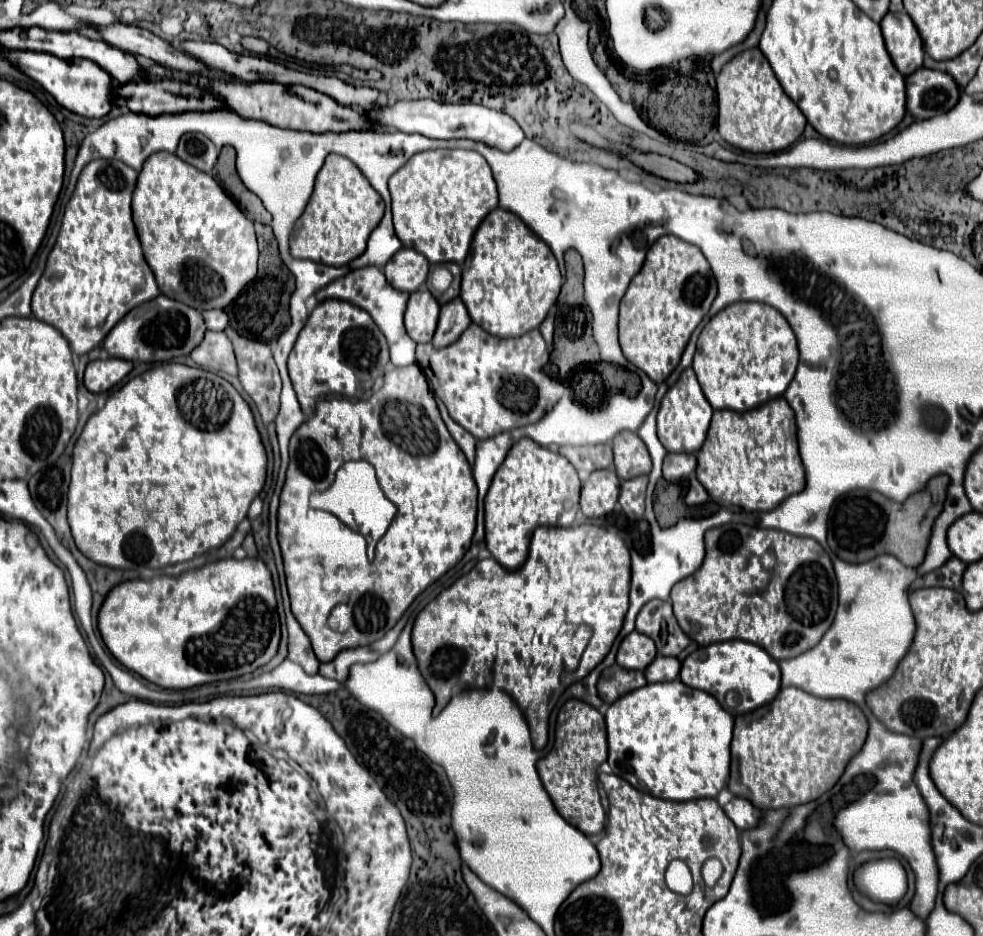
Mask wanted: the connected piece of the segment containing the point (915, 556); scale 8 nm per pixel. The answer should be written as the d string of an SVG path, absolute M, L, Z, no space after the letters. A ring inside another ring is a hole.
M935 475L927 481L925 489L913 493L907 499L907 503L899 505L889 501L877 491L849 491L837 497L829 513L829 535L827 535L829 547L835 551L839 559L849 563L863 563L877 555L891 553L903 565L917 567L925 557L931 525L939 515L939 511L943 509L947 485L949 485L947 475ZM905 533L913 533L913 537L907 537Z

